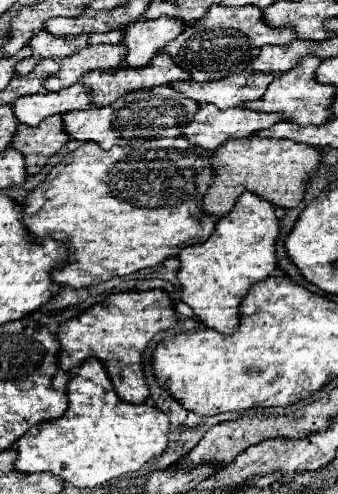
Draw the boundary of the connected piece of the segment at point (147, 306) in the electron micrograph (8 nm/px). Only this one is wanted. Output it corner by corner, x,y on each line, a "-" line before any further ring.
164,290
112,294
104,302
88,308
78,318
72,318
60,326
60,368
70,372
86,358
96,356
104,362
116,394
126,402
142,404
150,398
142,354
158,332
172,328
176,322
178,314
174,310
174,300

